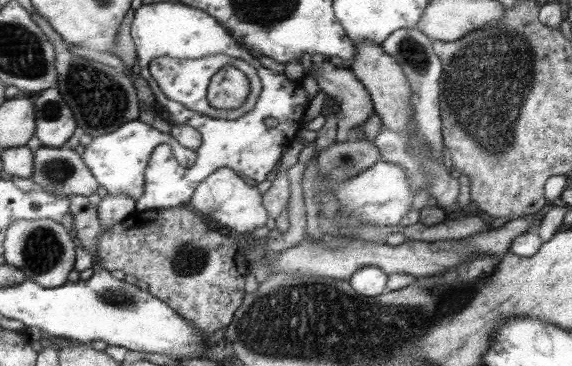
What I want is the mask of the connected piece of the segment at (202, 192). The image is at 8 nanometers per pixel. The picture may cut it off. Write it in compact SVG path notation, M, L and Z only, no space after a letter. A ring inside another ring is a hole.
M220 168L210 173L201 183L198 183L192 197L188 200L188 206L218 222L218 226L233 230L237 235L242 235L249 240L250 230L264 226L268 220L268 212L261 203L261 194L251 185L242 181L236 172L230 168Z

